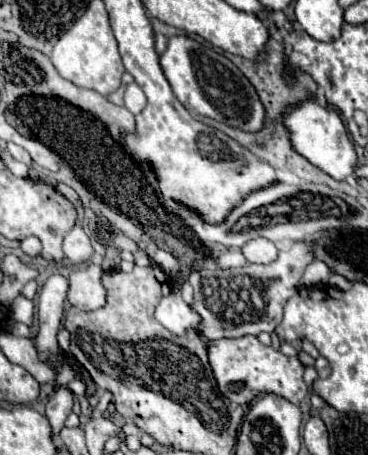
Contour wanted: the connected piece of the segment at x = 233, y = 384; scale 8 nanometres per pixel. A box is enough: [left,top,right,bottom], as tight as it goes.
[209,337,307,405]

